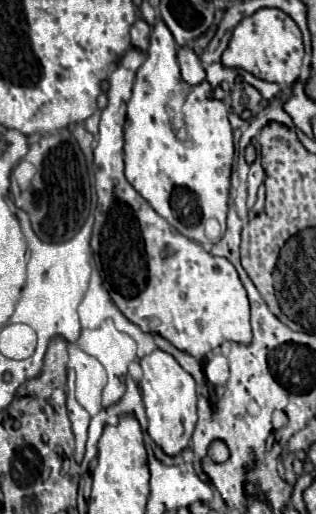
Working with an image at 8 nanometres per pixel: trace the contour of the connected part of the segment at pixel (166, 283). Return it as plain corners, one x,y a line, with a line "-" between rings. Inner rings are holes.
129,47
117,67
109,75
109,105
101,113
99,123
99,139
95,147
95,189
97,189
97,209
95,209
95,239
99,241
99,265
103,275
105,291
111,295
121,313
139,325
145,333
159,333
167,341
171,341
179,351
203,359
211,349
217,349
225,341
233,343
249,343
251,341
251,323
249,323
249,299
247,291
233,267
225,257
215,257
207,253
199,243
183,237
177,229
173,229
161,215
153,211
153,207
133,189
133,185
123,175
123,125
127,101
131,99
131,89
135,83
135,73
143,65
147,53
-
163,251
173,251
163,257

